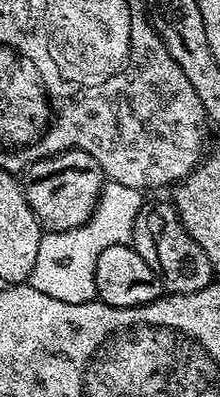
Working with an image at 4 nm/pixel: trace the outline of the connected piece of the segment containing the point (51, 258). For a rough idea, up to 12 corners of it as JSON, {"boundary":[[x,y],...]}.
{"boundary":[[108,181],[92,218],[38,243],[27,284],[97,300],[106,247],[132,244],[139,189]]}

